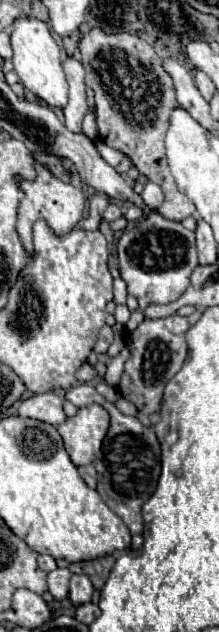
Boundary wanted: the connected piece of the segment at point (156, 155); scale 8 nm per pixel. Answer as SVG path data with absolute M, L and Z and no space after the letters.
M91 28L79 42L81 64L87 70L85 84L95 92L95 116L101 140L131 158L141 174L159 184L165 202L159 214L169 220L183 220L195 214L195 204L183 196L169 172L163 140L171 108L179 106L169 74L161 66L161 56L139 36L127 32L107 34L101 28Z

